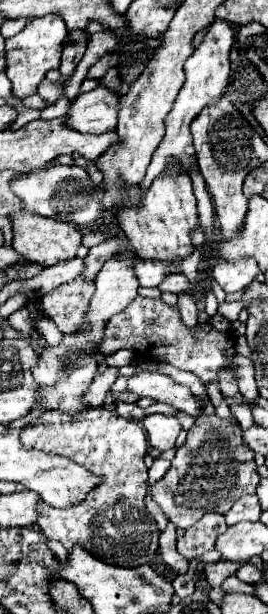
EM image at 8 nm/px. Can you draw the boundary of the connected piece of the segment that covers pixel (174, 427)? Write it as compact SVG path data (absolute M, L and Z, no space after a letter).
M151 414L143 420L143 428L147 430L147 442L151 448L165 452L175 446L175 440L181 432L181 424L175 416L163 416L163 414Z

